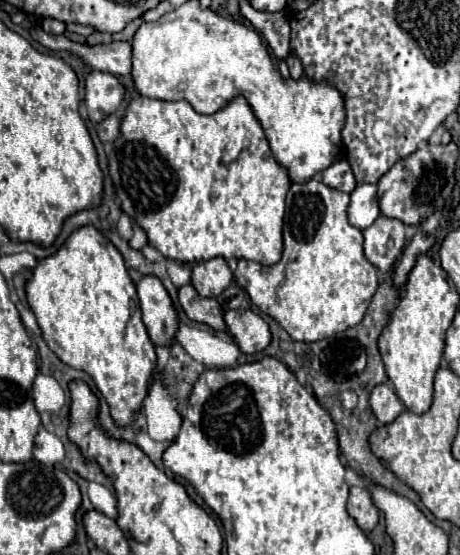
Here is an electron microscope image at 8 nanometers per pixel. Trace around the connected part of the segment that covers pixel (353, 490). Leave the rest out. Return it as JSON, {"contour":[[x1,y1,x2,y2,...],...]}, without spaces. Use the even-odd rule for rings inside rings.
{"contour":[[350,487,346,509,364,533,370,533,378,523,378,507,374,505,366,487]]}

